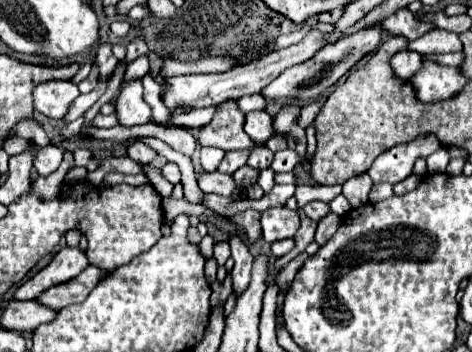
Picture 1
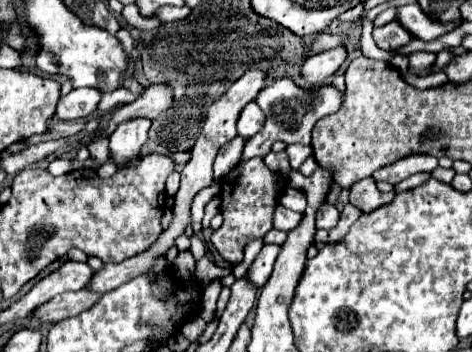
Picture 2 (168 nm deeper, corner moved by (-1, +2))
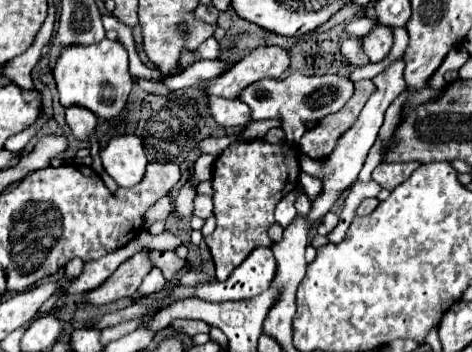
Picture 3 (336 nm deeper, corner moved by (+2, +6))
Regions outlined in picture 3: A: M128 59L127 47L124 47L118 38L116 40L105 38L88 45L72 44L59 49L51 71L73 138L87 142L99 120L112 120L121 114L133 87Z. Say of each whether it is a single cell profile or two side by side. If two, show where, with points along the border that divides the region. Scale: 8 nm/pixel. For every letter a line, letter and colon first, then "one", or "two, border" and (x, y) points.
A: two, border (65, 108), (69, 104), (79, 104), (87, 108), (99, 119)

